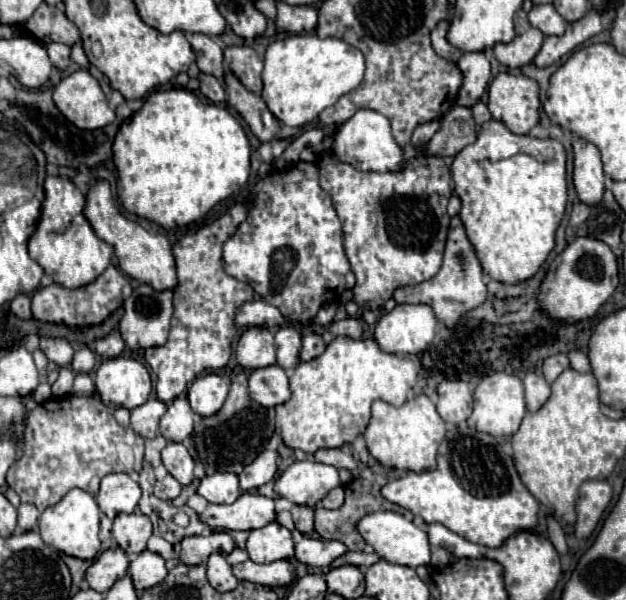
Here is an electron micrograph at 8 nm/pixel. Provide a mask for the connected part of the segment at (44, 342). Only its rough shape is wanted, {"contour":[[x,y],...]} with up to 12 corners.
{"contour":[[41,338],[39,350],[59,368],[75,348],[61,338]]}

